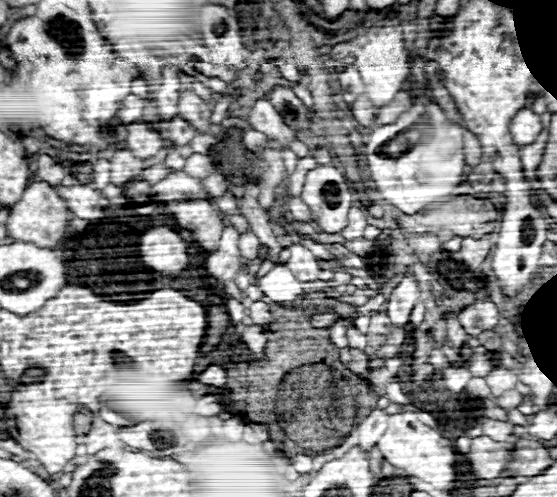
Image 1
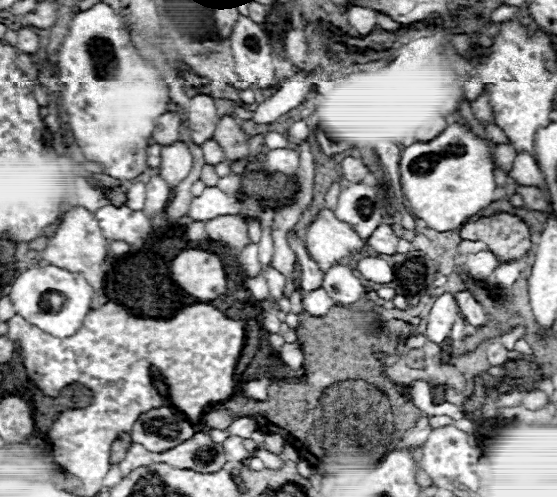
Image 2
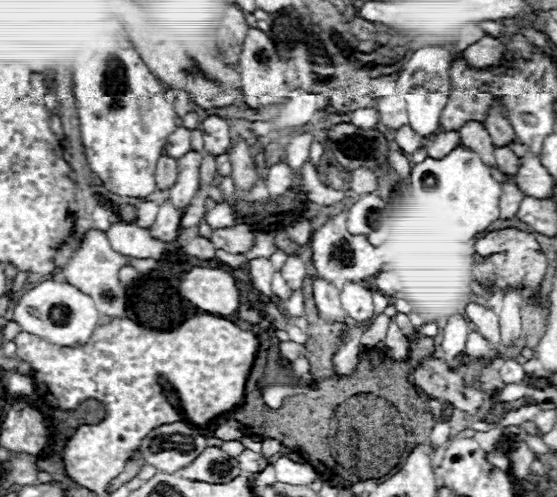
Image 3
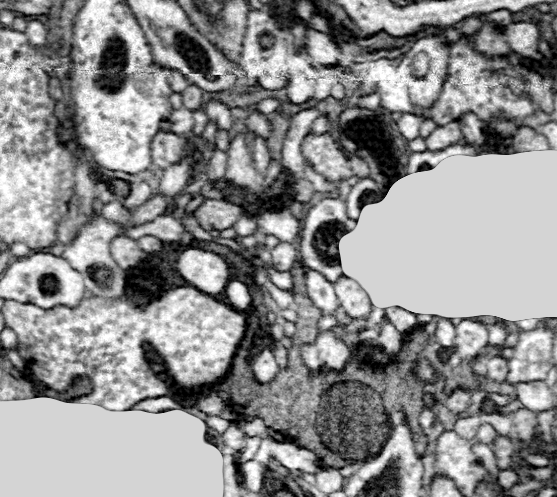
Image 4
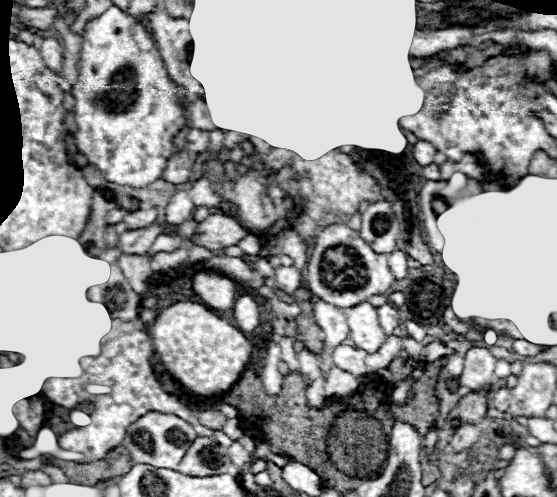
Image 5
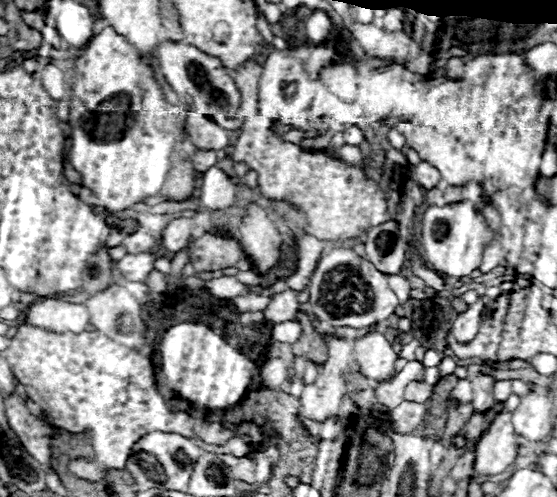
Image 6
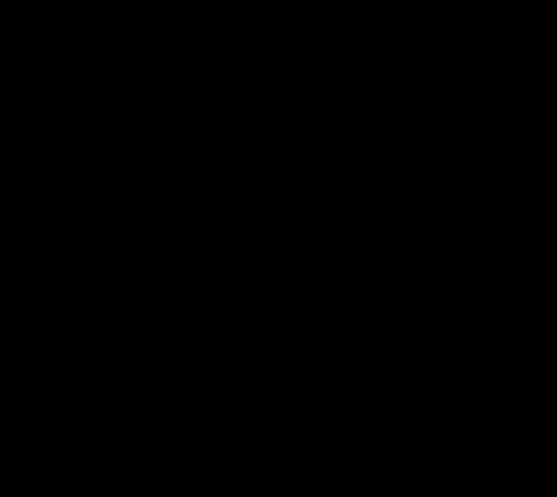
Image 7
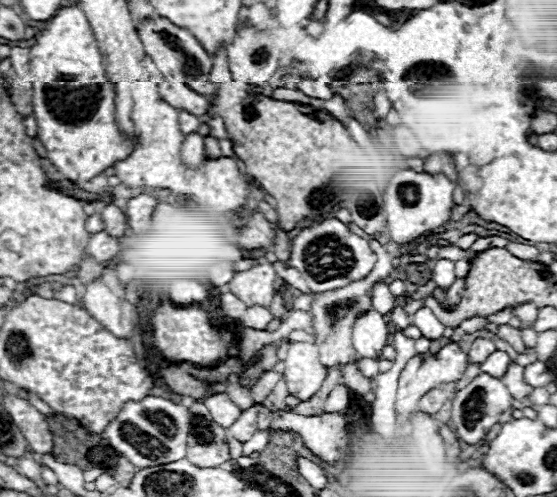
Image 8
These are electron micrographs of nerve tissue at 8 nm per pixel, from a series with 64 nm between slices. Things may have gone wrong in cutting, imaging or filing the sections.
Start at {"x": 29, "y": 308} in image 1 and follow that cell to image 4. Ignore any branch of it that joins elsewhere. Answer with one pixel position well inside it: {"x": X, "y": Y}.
{"x": 42, "y": 279}

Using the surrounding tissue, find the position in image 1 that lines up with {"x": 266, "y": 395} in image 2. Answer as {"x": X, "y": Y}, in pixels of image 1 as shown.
{"x": 228, "y": 377}

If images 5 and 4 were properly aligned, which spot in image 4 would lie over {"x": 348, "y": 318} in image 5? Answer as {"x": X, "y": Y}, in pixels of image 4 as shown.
{"x": 339, "y": 295}

